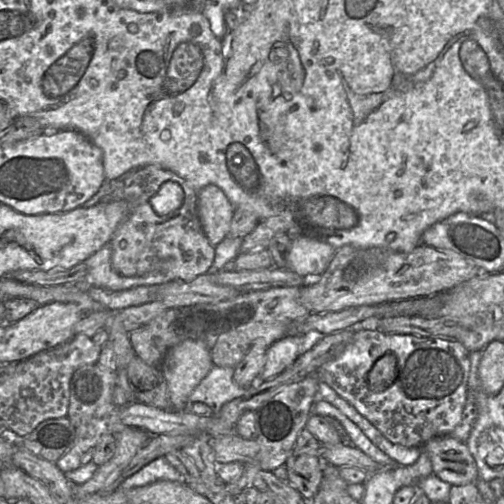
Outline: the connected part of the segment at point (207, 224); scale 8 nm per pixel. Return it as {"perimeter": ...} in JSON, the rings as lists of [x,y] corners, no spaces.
{"perimeter":[[[209,184],[199,191],[199,220],[204,234],[213,246],[227,236],[233,215],[234,207],[218,186]]]}

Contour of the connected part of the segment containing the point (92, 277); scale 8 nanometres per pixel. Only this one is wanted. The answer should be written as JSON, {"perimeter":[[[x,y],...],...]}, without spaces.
{"perimeter":[[[107,243],[84,261],[88,270],[85,281],[91,287],[121,291],[139,286],[162,285],[173,281],[170,276],[159,273],[122,276],[113,269],[111,258],[112,246]]]}

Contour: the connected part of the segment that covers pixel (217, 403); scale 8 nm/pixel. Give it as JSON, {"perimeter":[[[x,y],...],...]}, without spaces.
{"perimeter":[[[213,365],[209,373],[190,394],[189,408],[193,403],[203,402],[212,409],[213,414],[216,414],[224,404],[243,396],[249,387],[237,385],[233,380],[233,374],[233,367]]]}

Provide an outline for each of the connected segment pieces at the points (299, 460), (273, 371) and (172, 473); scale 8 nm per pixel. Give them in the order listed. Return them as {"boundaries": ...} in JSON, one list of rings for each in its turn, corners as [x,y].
{"boundaries":[[[[292,453],[286,462],[288,482],[307,501],[317,494],[322,482],[323,461],[319,455],[295,455]]],[[[305,335],[285,336],[270,345],[266,353],[265,365],[259,380],[269,380],[276,377],[309,348],[310,339]]],[[[163,456],[159,457],[136,473],[127,477],[121,484],[119,489],[126,491],[132,488],[152,484],[160,480],[181,481],[182,475],[168,462]]]]}

